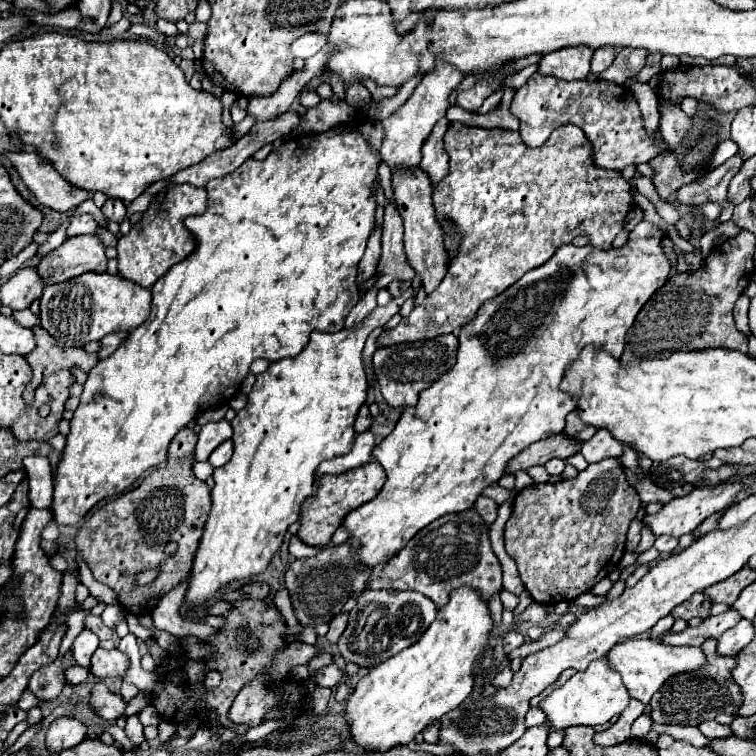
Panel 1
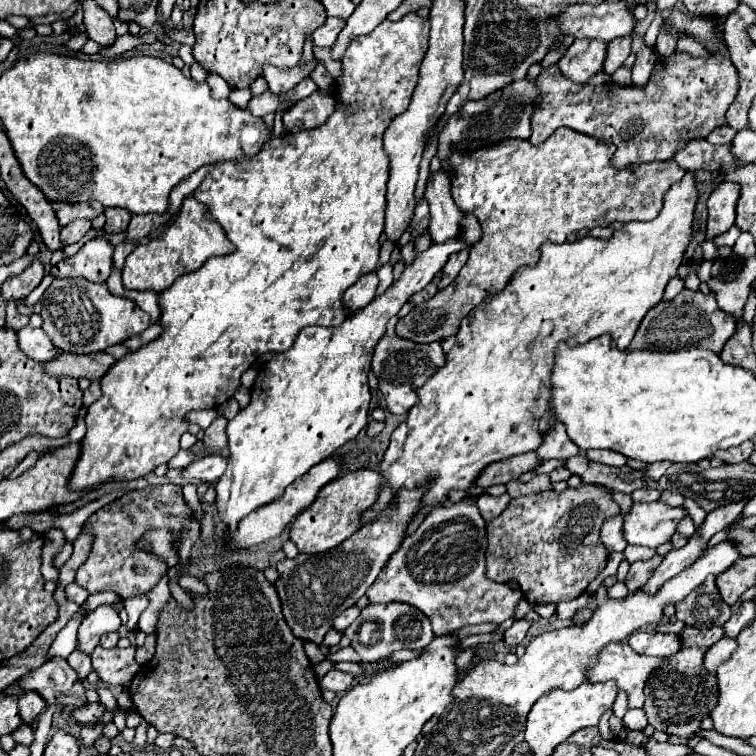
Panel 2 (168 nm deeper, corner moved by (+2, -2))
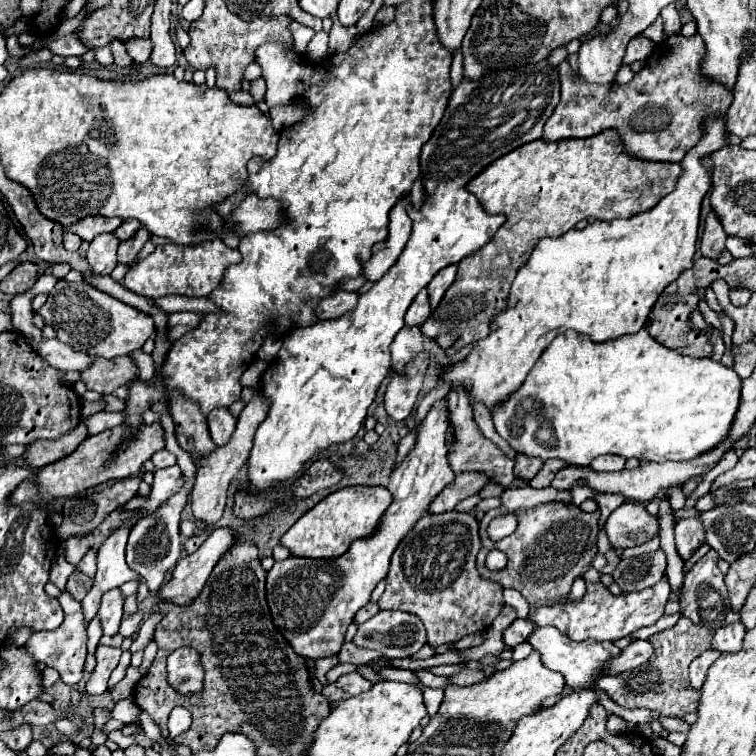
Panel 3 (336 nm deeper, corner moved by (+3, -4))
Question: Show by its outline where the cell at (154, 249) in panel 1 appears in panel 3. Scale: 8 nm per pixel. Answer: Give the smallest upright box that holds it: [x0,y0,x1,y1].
[124,240,242,298]

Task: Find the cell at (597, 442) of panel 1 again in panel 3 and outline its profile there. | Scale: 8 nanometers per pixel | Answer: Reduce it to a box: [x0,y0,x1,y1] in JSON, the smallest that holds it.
[590,456,624,472]

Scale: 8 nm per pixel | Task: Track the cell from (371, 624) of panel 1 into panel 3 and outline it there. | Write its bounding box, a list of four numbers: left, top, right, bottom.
[354,612,426,658]

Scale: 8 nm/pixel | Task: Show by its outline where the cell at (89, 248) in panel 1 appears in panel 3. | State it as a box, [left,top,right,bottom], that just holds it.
[88,234,120,274]

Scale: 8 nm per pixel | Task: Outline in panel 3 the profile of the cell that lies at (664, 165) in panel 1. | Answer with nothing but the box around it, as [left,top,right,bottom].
[422,130,680,350]

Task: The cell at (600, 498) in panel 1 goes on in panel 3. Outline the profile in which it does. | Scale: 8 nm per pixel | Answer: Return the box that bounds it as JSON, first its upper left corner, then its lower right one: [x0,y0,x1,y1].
[476,502,600,606]

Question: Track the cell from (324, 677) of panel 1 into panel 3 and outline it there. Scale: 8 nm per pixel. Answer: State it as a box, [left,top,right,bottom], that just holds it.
[336,672,374,696]

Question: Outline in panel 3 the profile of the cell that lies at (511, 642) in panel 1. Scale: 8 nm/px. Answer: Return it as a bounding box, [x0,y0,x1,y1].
[502,618,534,648]

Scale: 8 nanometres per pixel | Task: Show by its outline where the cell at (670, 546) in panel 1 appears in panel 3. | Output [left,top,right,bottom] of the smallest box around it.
[676,518,706,562]

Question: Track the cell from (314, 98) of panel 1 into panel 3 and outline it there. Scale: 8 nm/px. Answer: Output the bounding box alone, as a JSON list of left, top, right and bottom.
[250,78,266,105]

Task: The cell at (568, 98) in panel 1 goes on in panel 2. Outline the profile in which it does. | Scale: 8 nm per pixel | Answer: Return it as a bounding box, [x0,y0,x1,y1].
[531,52,739,170]

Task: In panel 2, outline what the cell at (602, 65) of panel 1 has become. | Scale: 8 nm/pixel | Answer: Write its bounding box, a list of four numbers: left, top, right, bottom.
[603,38,631,74]

